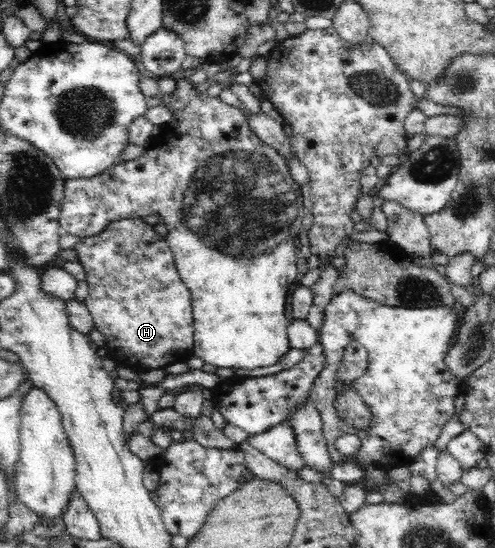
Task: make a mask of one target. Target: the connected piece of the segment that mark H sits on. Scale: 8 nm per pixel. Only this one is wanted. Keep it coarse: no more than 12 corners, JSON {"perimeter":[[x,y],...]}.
{"perimeter":[[141,217],[74,248],[118,365],[183,363],[193,299]]}

